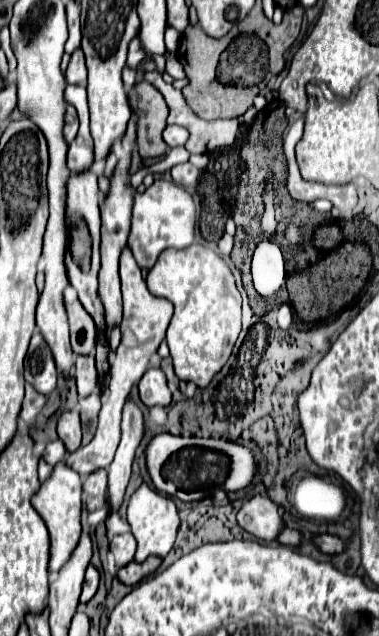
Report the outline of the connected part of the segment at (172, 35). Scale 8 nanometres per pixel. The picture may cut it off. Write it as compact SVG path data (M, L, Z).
M175 28L165 30L165 46L169 52L175 52L179 48L179 38L181 38L181 32L177 32Z

